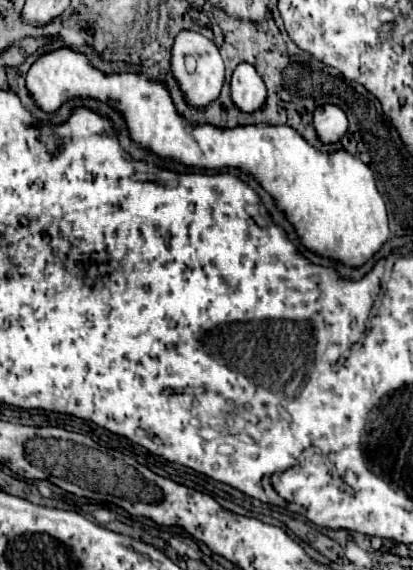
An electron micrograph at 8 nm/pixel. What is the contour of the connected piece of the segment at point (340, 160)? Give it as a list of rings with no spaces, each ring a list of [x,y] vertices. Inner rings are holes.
[[[59,49],[53,53],[45,53],[39,61],[35,61],[27,73],[27,91],[31,93],[35,105],[45,113],[59,111],[59,107],[69,99],[97,99],[97,101],[109,103],[123,115],[131,141],[141,147],[147,147],[153,155],[165,161],[177,161],[185,167],[197,167],[197,169],[235,167],[239,171],[249,173],[273,197],[277,209],[285,213],[287,221],[295,227],[299,241],[311,253],[319,257],[333,259],[347,267],[361,267],[389,239],[387,209],[375,187],[371,169],[345,151],[337,151],[331,155],[319,153],[295,129],[287,125],[275,125],[275,127],[249,125],[249,127],[235,127],[235,129],[217,129],[213,125],[193,127],[183,117],[179,117],[171,101],[171,95],[167,93],[163,83],[149,81],[137,73],[103,75],[101,71],[89,65],[85,55],[71,51],[71,49]]]

